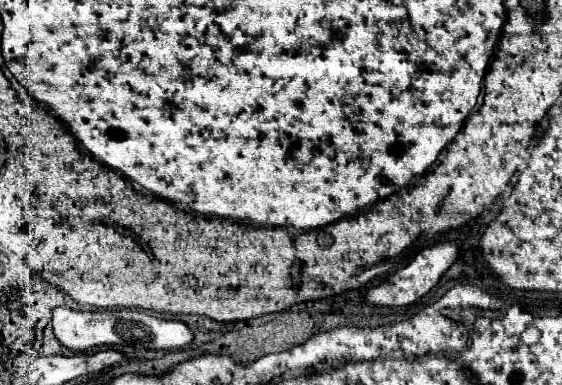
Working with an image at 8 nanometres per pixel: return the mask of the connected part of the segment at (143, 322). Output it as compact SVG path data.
M58 306L52 310L52 326L56 338L68 348L68 350L88 350L94 346L142 346L142 348L182 348L192 342L190 328L180 320L166 320L158 318L146 312L136 310L118 310L112 314L94 314L94 312L80 312L66 306Z

